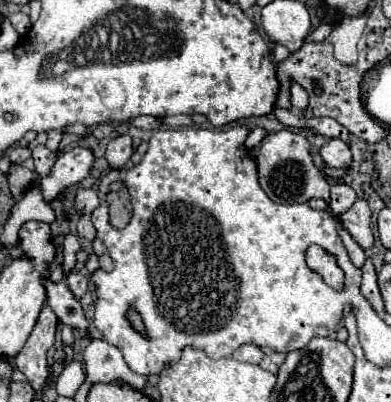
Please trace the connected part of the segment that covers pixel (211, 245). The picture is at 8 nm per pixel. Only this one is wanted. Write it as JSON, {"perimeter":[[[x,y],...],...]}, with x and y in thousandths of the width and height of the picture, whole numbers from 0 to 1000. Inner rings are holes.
{"perimeter":[[[591,313],[591,318],[555,318],[555,323],[535,323],[535,318],[473,318],[473,323],[402,323],[386,343],[381,343],[381,368],[366,388],[366,398],[350,413],[335,418],[304,418],[304,423],[284,423],[274,438],[258,443],[258,463],[253,463],[253,517],[238,522],[233,532],[233,552],[248,572],[248,592],[263,597],[263,607],[274,612],[279,637],[289,642],[289,672],[284,677],[263,677],[263,672],[243,672],[233,682],[233,706],[243,711],[243,816],[263,831],[263,841],[284,856],[299,861],[325,900],[325,910],[345,925],[345,930],[366,930],[366,935],[386,935],[386,930],[407,930],[412,920],[422,920],[427,910],[448,905],[463,891],[463,871],[473,861],[488,866],[509,866],[519,871],[535,891],[555,896],[555,891],[575,891],[591,886],[596,871],[606,871],[621,856],[647,856],[647,861],[688,861],[703,876],[749,876],[765,871],[775,861],[785,861],[801,841],[811,836],[852,836],[862,826],[862,811],[877,791],[877,766],[887,761],[887,741],[898,741],[898,731],[908,731],[908,721],[918,721],[923,711],[923,672],[903,662],[903,652],[887,637],[887,622],[862,582],[857,552],[841,537],[841,527],[831,522],[801,522],[790,517],[790,507],[703,507],[662,463],[657,453],[657,378],[652,373],[632,373],[627,368],[627,348],[637,338],[637,318],[632,313]],[[294,448],[315,448],[325,453],[325,468],[335,478],[335,502],[340,502],[340,542],[335,552],[315,567],[299,572],[284,562],[279,552],[279,527],[274,527],[274,502],[269,502],[269,483],[284,453]],[[795,607],[816,607],[831,622],[841,622],[847,632],[857,632],[867,642],[867,662],[882,677],[882,721],[852,721],[847,711],[836,711],[821,687],[811,677],[801,677],[785,652],[780,652],[780,622]],[[345,771],[355,776],[355,786],[366,791],[366,811],[376,836],[355,831],[325,796],[325,776]]]}

